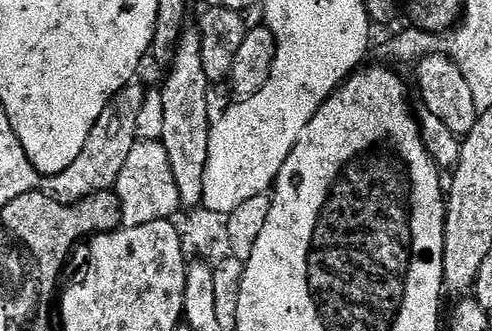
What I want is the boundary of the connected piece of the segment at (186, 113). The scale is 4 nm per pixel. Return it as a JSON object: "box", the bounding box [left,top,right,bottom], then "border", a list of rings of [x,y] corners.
{"box":[159,29,212,210],"border":[[[183,29],[174,60],[168,67],[170,75],[160,86],[163,96],[163,129],[159,141],[164,146],[172,174],[179,192],[181,205],[189,210],[197,209],[203,198],[203,174],[208,160],[208,136],[211,124],[206,109],[208,90],[212,85],[204,76],[204,60],[200,56],[200,40],[197,29]]]}

